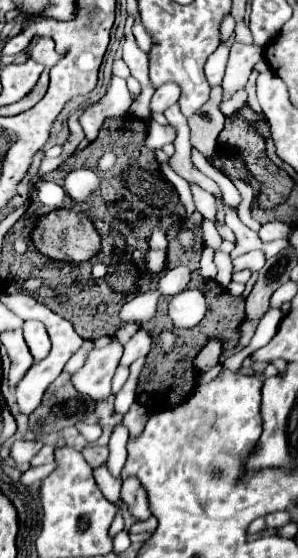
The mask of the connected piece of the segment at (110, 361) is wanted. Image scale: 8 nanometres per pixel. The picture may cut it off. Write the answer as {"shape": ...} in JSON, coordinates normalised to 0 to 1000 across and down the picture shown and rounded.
{"shape":[[[393,602],[366,606],[366,616],[339,627],[305,627],[279,659],[238,670],[238,688],[305,710],[326,724],[372,706],[372,677],[413,638],[413,620]]]}

